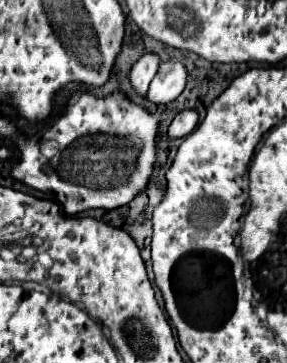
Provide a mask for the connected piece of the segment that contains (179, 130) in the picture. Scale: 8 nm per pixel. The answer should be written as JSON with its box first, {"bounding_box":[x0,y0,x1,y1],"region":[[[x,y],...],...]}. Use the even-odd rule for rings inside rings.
{"bounding_box":[167,111,199,139],"region":[[[181,111],[181,113],[173,119],[173,123],[169,125],[167,135],[169,135],[171,139],[187,137],[187,135],[195,129],[197,121],[199,121],[199,115],[197,115],[195,111]]]}

